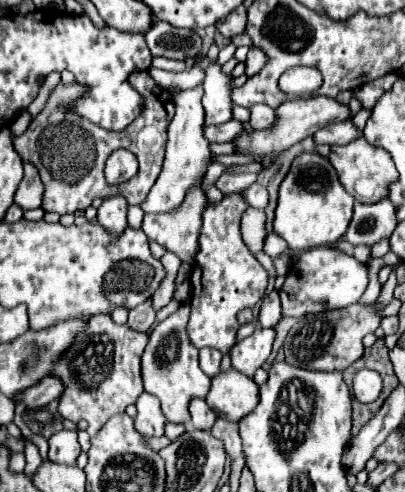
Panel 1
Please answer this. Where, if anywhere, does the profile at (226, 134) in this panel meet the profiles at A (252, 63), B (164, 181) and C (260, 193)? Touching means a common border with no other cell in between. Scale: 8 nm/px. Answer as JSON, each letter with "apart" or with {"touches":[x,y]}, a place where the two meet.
{"A":"apart","B":{"touches":[203,135]},"C":"apart"}

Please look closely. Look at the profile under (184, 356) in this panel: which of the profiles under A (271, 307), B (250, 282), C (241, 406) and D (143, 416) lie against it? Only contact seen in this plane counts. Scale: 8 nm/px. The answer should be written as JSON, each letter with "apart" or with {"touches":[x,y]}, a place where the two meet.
{"A":"apart","B":{"touches":[187,328]},"C":{"touches":[209,388]},"D":{"touches":[159,403]}}

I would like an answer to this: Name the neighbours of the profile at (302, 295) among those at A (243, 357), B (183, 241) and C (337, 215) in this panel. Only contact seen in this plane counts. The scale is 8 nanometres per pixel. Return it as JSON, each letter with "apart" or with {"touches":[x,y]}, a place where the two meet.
{"A":"apart","B":"apart","C":{"touches":[313,247]}}

